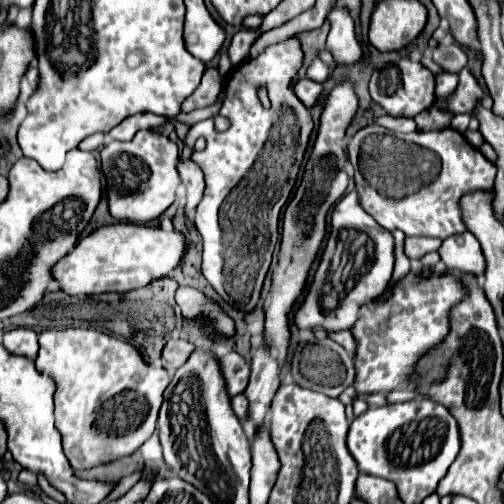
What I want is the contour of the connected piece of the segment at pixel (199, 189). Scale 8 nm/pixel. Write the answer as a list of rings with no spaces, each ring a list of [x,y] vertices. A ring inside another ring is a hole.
[[[192,160],[180,162],[178,164],[178,174],[186,186],[188,192],[188,202],[186,202],[186,218],[194,218],[194,210],[198,206],[198,202],[202,200],[204,194],[204,176],[200,172],[200,168],[196,168],[196,164],[192,164]]]

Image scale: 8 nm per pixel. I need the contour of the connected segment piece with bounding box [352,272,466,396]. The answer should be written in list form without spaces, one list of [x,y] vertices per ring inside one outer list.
[[[414,272],[402,278],[388,300],[374,300],[366,304],[352,326],[354,338],[358,340],[356,350],[356,382],[354,388],[360,396],[372,392],[390,392],[408,382],[416,360],[434,348],[438,340],[448,334],[448,312],[454,304],[464,298],[464,288],[452,272],[444,276],[420,280]]]

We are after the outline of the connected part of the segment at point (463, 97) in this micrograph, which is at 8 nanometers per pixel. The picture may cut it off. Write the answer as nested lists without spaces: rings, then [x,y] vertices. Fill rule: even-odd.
[[[464,68],[460,74],[460,84],[456,88],[456,92],[450,96],[448,102],[442,102],[442,100],[436,100],[436,106],[446,106],[450,112],[454,114],[462,114],[462,112],[472,112],[476,108],[476,104],[482,100],[484,96],[484,90],[482,86],[478,84],[478,80],[474,78],[474,74]]]

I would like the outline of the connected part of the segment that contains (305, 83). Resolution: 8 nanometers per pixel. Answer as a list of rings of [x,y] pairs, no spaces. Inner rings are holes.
[[[304,78],[304,80],[298,80],[296,82],[296,94],[300,96],[300,100],[312,108],[316,104],[322,102],[322,96],[324,96],[324,86],[320,82],[314,82],[310,78]]]

